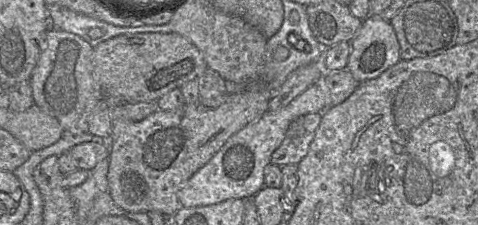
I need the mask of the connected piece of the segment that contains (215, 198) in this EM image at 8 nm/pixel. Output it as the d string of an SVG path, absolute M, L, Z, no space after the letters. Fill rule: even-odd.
M321 83L307 88L287 106L277 111L266 111L259 119L233 134L218 152L177 192L181 207L207 206L230 198L254 196L264 187L264 171L271 163L272 153L282 143L286 131L296 118L308 113L321 113L328 106L328 93Z

